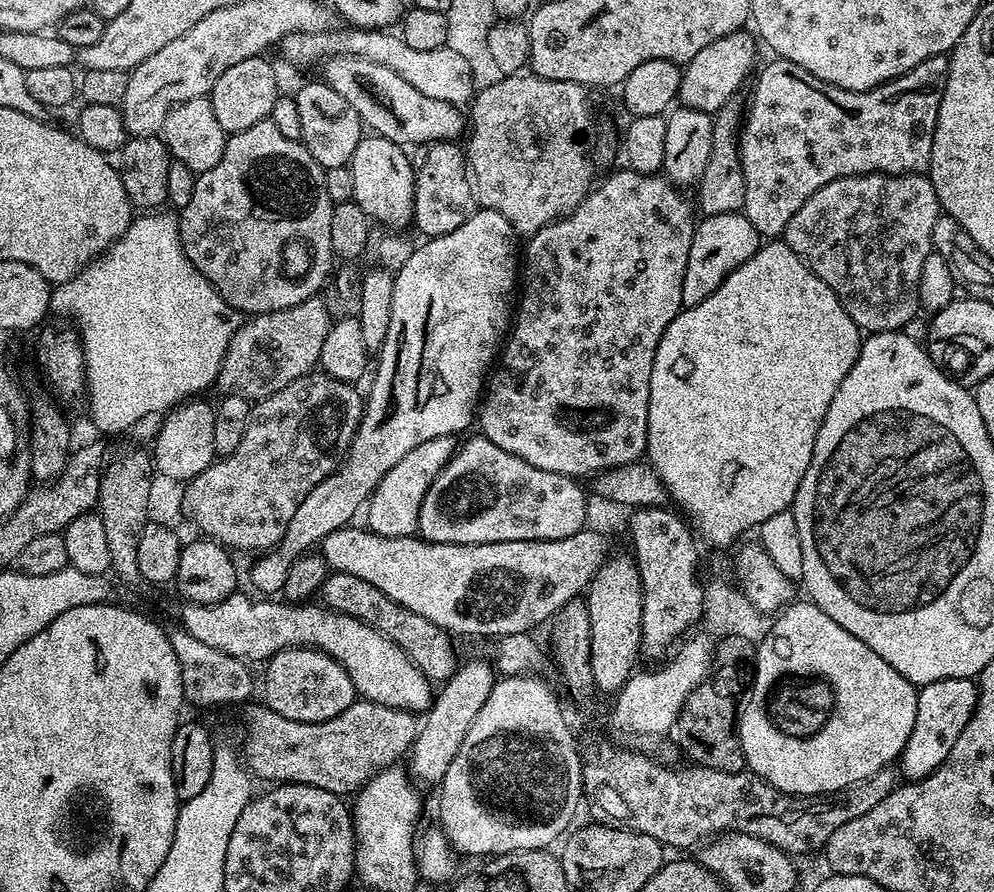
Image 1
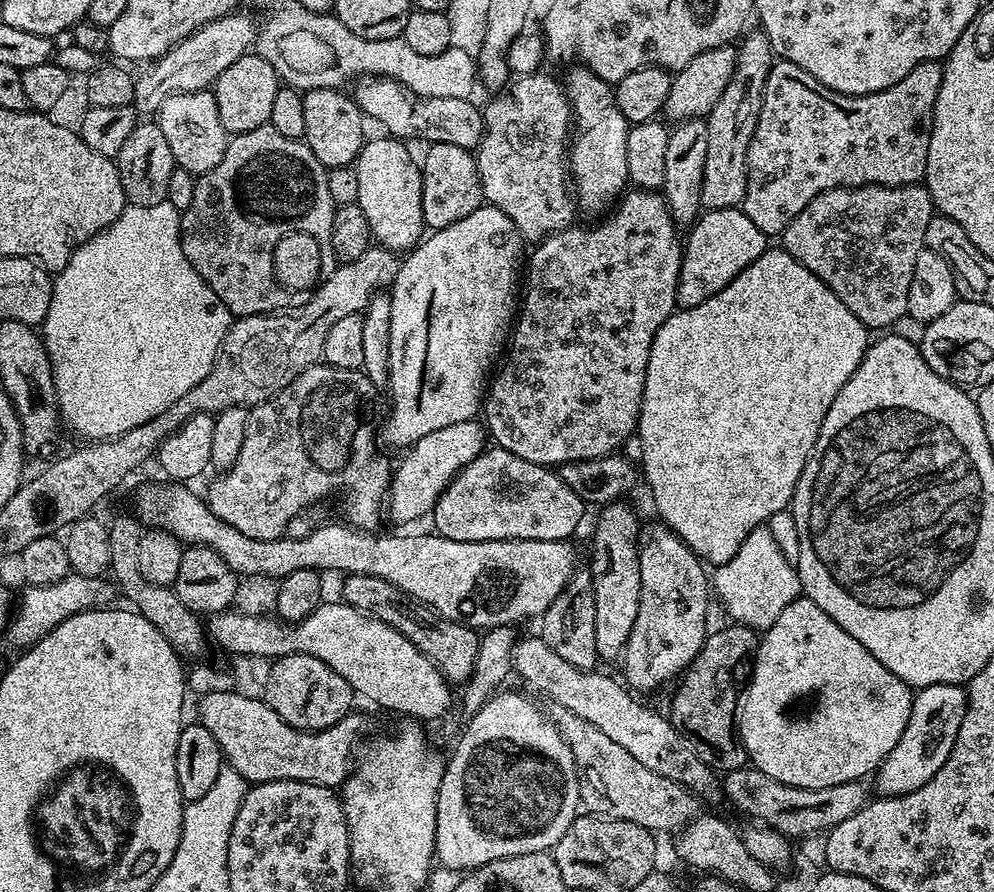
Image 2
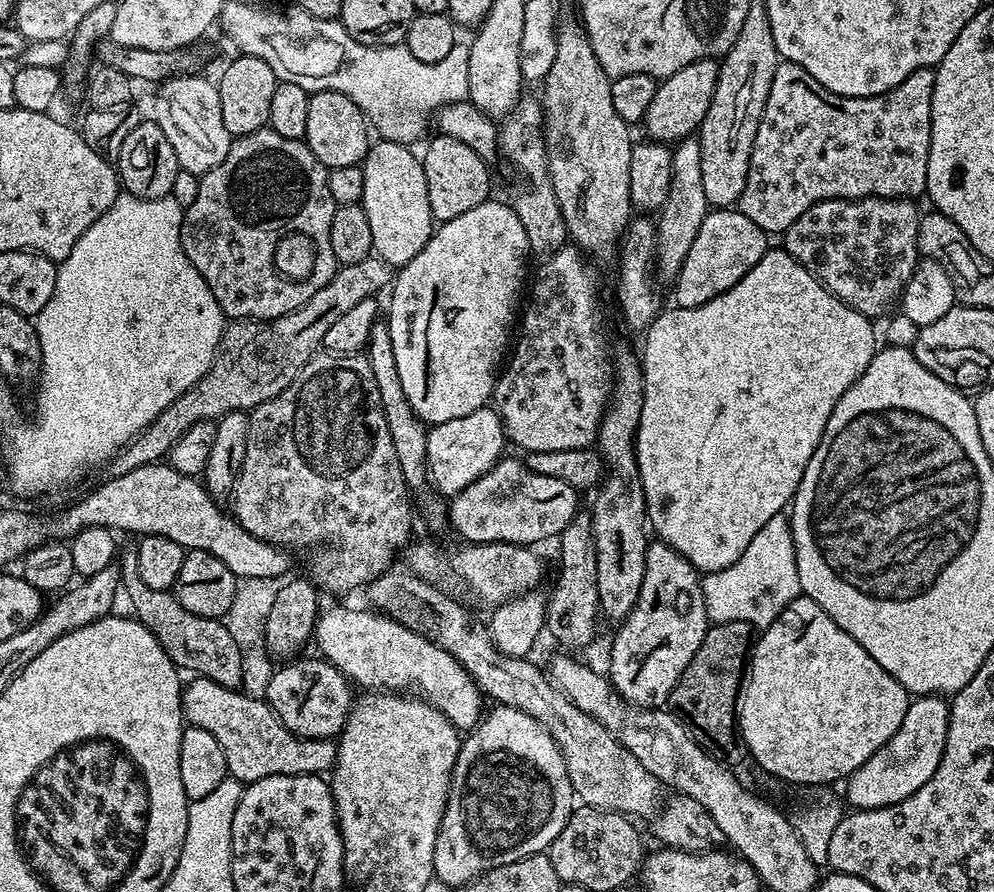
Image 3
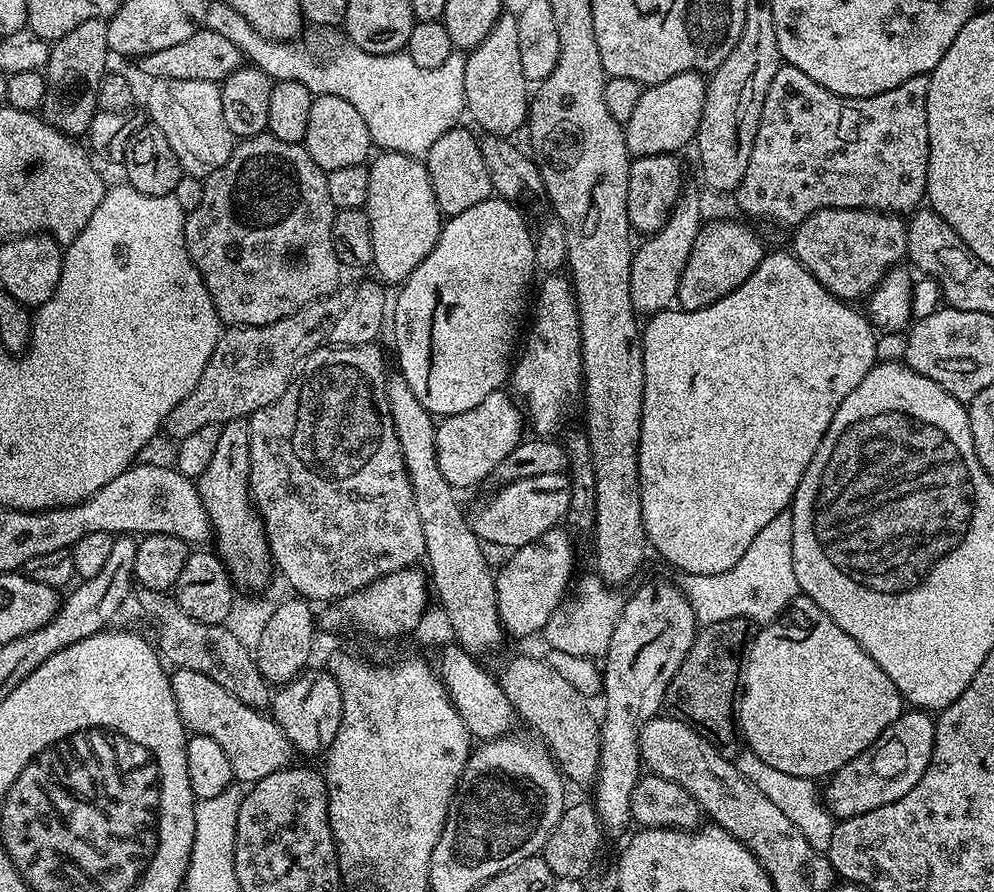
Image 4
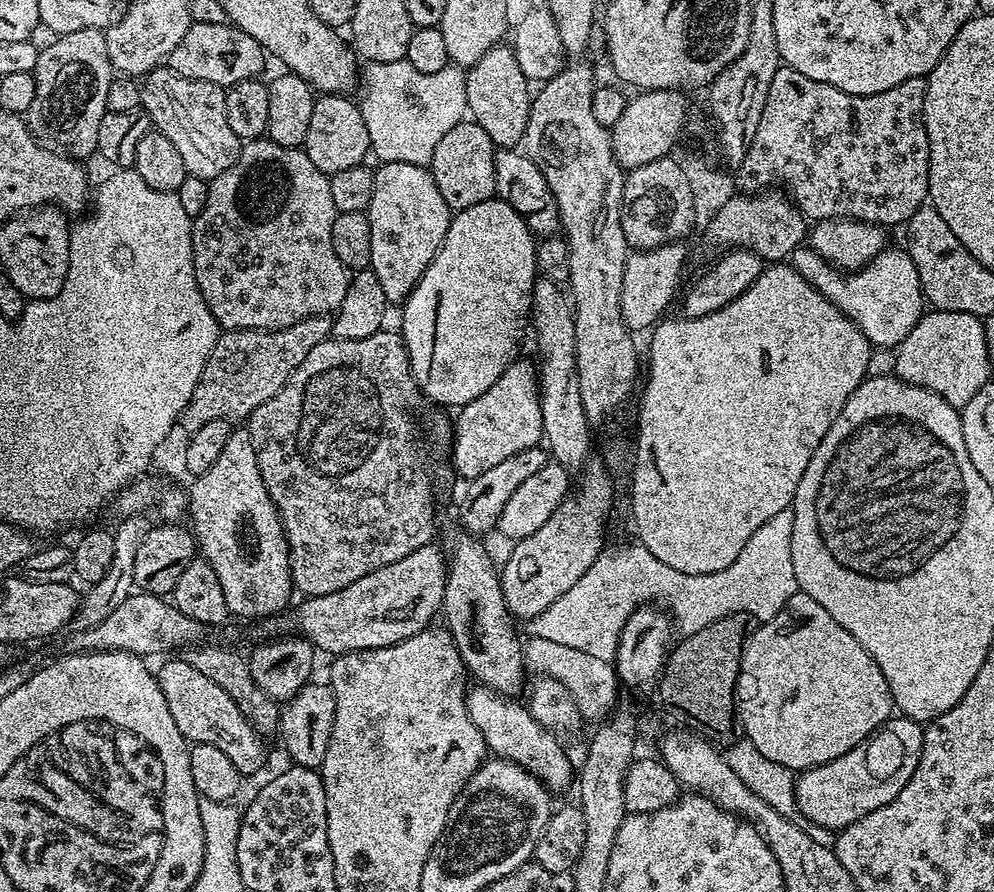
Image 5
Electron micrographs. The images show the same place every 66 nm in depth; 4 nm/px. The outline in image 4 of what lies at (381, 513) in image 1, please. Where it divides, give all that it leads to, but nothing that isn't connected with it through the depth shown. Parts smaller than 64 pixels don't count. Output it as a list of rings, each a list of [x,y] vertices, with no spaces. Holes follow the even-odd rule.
[[[501,390],[482,398],[474,410],[443,417],[436,425],[436,457],[438,466],[452,487],[457,490],[472,488],[491,477],[498,462],[520,445],[526,436],[526,418],[519,405],[507,391]]]

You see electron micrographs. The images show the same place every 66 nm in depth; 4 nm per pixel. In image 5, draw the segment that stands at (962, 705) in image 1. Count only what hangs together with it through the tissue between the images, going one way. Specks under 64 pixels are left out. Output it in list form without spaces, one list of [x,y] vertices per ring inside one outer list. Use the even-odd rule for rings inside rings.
[[[897,715],[895,718],[888,719],[861,744],[854,746],[854,750],[846,750],[842,758],[834,758],[834,762],[807,768],[796,776],[796,801],[800,812],[807,818],[809,824],[839,830],[850,826],[850,822],[858,822],[858,818],[866,818],[866,814],[886,806],[886,802],[898,798],[898,794],[902,794],[902,786],[910,782],[918,766],[923,737],[924,728],[921,721],[909,720],[906,716]]]

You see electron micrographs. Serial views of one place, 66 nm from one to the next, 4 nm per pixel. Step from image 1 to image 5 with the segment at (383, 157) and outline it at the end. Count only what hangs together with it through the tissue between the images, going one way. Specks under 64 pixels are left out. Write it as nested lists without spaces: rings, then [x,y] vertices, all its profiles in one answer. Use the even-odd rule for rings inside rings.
[[[410,162],[381,163],[375,169],[374,198],[370,198],[370,271],[378,274],[378,282],[389,305],[400,306],[418,286],[426,266],[438,254],[446,238],[450,209],[438,190],[431,171],[423,164]]]

